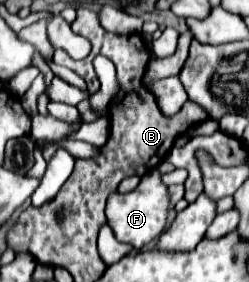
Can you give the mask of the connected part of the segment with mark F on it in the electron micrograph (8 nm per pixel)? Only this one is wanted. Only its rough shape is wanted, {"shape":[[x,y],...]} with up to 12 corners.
{"shape":[[151,170],[105,215],[119,242],[143,248],[165,230],[167,186]]}

